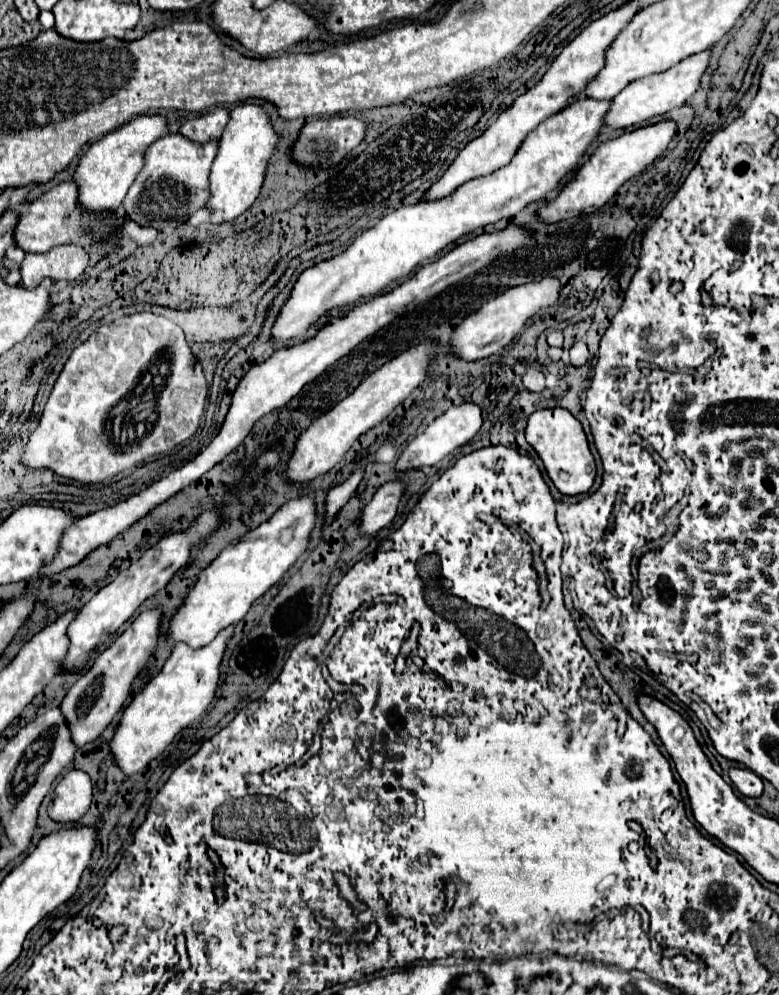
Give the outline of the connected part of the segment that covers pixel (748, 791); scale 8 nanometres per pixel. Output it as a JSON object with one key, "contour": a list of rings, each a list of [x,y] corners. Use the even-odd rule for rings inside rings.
{"contour":[[[730,768],[730,780],[736,786],[736,790],[744,796],[760,796],[762,794],[762,780],[752,770]]]}

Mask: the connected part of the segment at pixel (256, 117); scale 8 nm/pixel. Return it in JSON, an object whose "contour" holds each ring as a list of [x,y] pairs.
{"contour":[[[252,102],[236,104],[230,112],[230,122],[224,128],[224,134],[220,136],[220,148],[210,174],[212,198],[208,200],[206,208],[222,210],[226,222],[238,218],[244,210],[248,210],[260,194],[270,158],[278,148],[278,140],[280,136],[274,130],[264,106]]]}

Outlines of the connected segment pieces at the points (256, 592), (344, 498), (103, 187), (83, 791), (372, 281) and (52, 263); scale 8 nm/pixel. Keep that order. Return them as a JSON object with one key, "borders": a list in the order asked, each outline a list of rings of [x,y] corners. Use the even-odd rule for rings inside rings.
{"borders":[[[[298,496],[284,502],[266,522],[228,544],[222,554],[202,570],[196,586],[170,620],[172,642],[186,642],[200,648],[214,640],[220,628],[240,622],[252,602],[266,594],[308,550],[312,530],[316,526],[314,496]]],[[[356,470],[348,480],[344,480],[342,484],[338,484],[334,490],[330,490],[328,498],[326,498],[326,524],[330,524],[336,516],[336,512],[348,502],[348,498],[356,492],[360,480],[362,480],[364,470]]],[[[156,114],[156,116],[138,116],[128,124],[124,124],[122,128],[94,142],[80,158],[80,164],[74,174],[74,182],[80,186],[80,196],[78,196],[80,204],[88,210],[116,210],[122,204],[130,184],[142,170],[146,148],[154,144],[154,140],[160,140],[166,134],[170,134],[168,120]]],[[[72,768],[54,788],[56,798],[50,804],[50,818],[56,822],[80,820],[92,800],[92,782],[84,770]]],[[[578,98],[568,108],[550,116],[532,130],[512,162],[504,168],[462,184],[456,192],[442,200],[394,210],[374,228],[358,236],[342,254],[302,270],[272,324],[272,342],[280,344],[306,334],[316,322],[326,320],[330,310],[344,308],[360,298],[372,298],[384,292],[392,282],[408,278],[418,264],[432,260],[448,244],[454,244],[466,234],[486,228],[500,218],[512,218],[530,202],[544,200],[578,166],[586,148],[604,128],[604,116],[610,110],[610,104],[612,100]]],[[[54,246],[44,254],[26,254],[20,264],[22,286],[36,288],[42,278],[76,280],[88,264],[88,252],[82,246]]]]}

